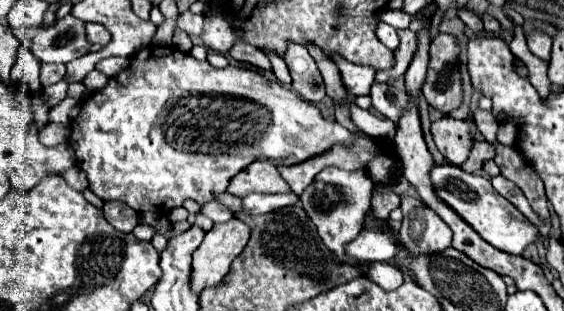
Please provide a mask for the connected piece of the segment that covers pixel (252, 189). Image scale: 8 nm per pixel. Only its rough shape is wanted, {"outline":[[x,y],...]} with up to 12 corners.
{"outline":[[270,161],[234,175],[228,193],[290,193]]}

